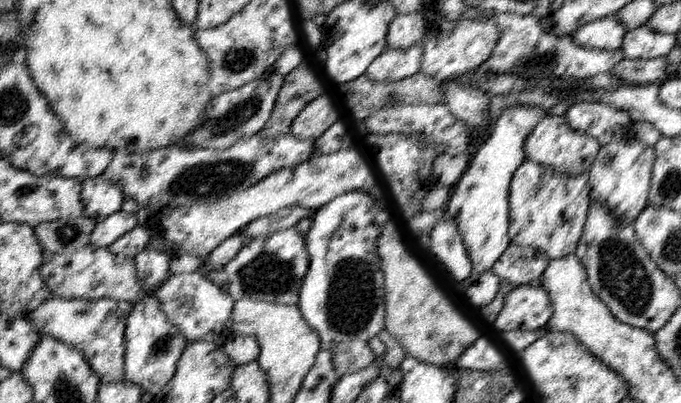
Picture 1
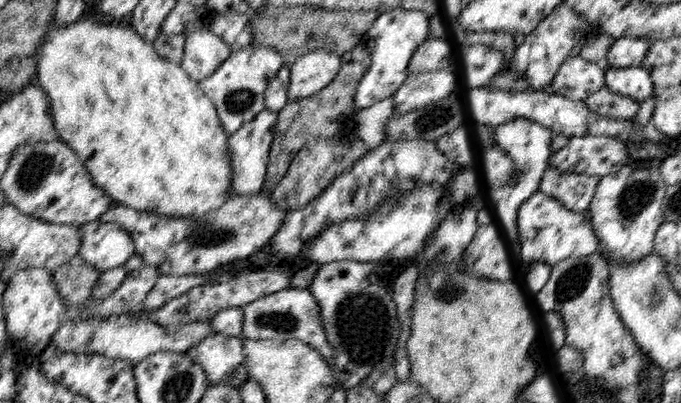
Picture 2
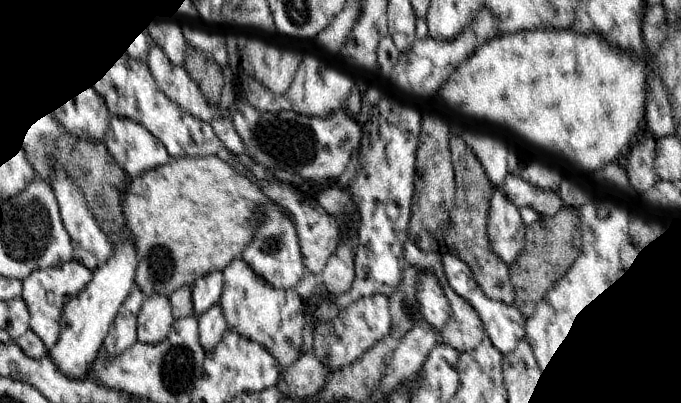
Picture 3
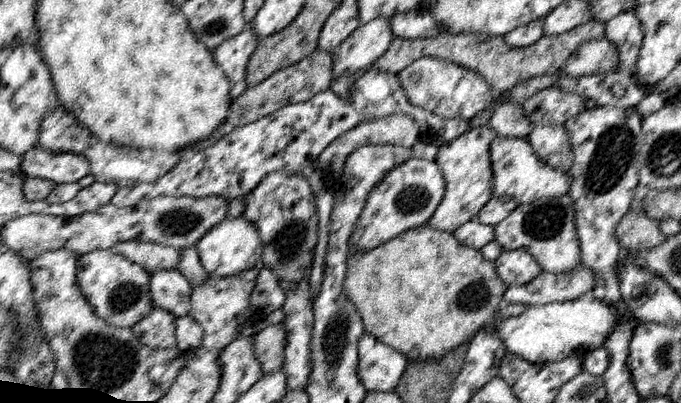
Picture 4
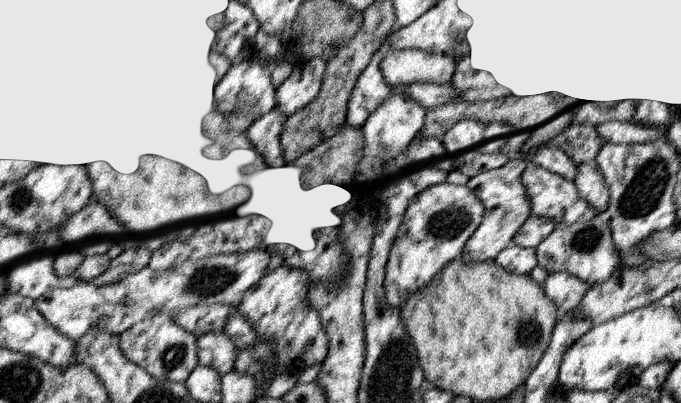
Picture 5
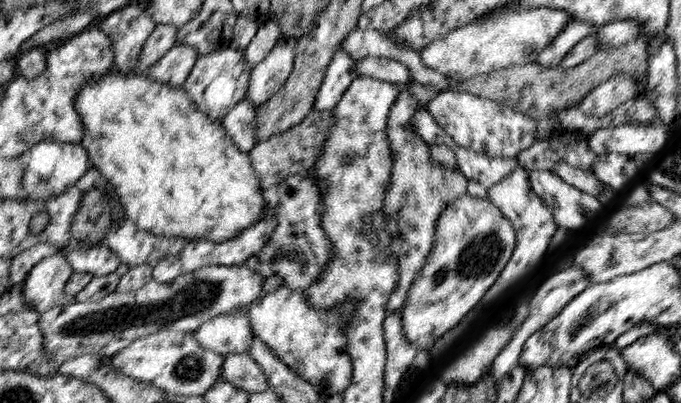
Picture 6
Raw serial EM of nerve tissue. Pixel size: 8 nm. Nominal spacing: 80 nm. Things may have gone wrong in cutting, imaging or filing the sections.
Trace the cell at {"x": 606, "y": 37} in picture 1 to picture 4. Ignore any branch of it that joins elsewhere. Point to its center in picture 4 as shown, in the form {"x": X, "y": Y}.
{"x": 572, "y": 12}

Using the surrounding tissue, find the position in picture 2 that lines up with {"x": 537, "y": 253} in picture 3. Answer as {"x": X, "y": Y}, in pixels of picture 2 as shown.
{"x": 310, "y": 39}

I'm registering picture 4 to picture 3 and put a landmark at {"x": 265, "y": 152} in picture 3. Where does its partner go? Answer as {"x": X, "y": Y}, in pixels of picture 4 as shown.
{"x": 310, "y": 261}

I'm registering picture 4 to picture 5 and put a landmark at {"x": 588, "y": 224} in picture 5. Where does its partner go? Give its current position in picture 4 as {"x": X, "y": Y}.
{"x": 548, "y": 202}

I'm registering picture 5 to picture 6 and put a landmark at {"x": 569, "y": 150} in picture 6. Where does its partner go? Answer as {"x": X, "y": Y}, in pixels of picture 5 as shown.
{"x": 571, "y": 144}

